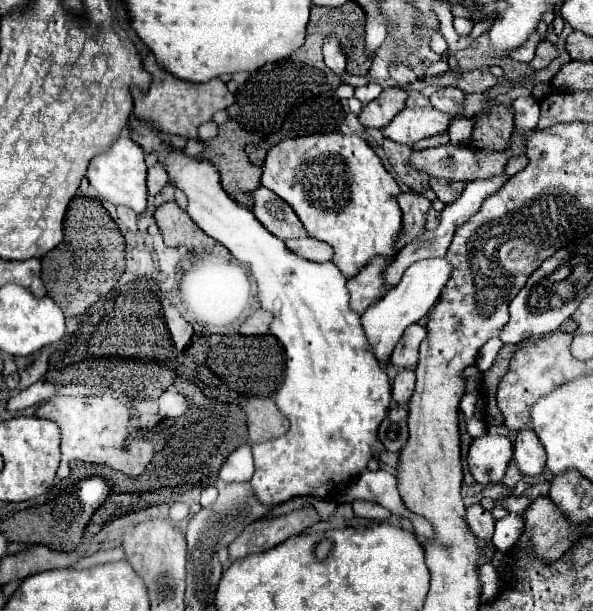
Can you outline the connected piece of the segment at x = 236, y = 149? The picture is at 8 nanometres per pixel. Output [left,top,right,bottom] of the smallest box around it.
[199,121,261,207]

